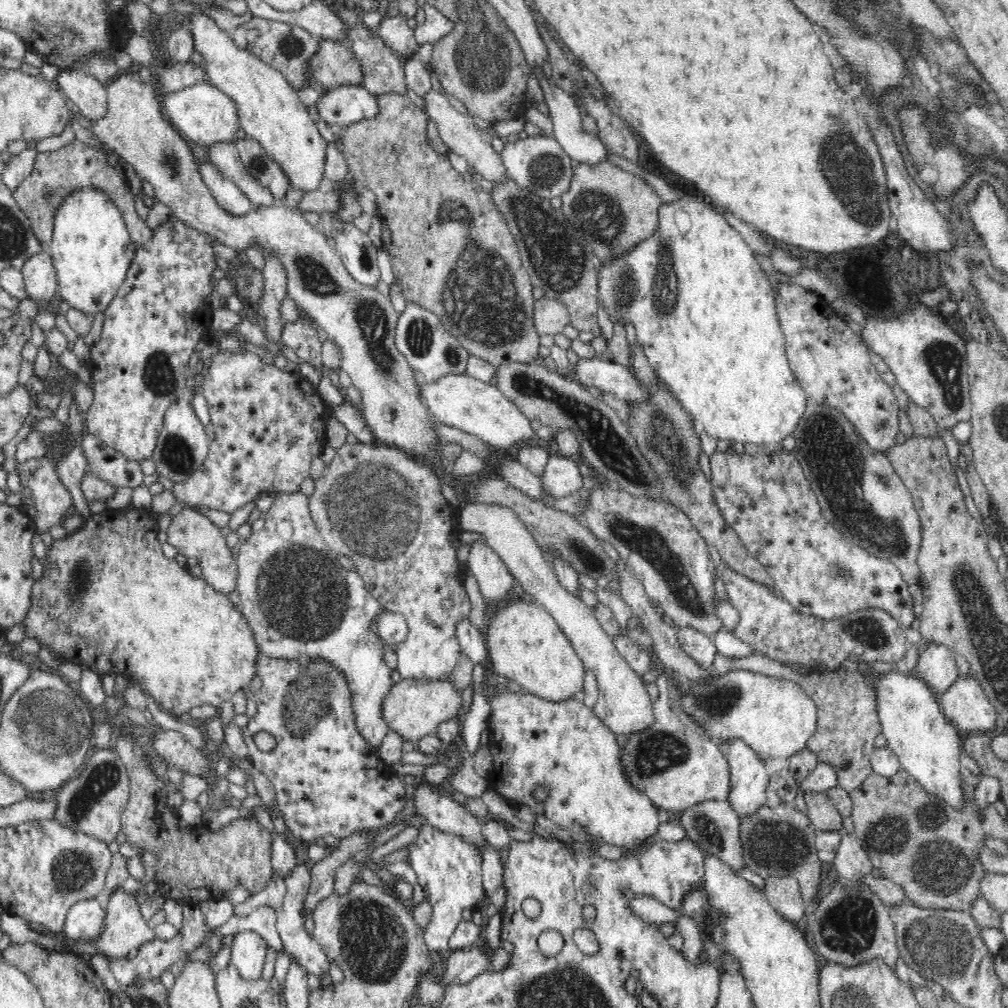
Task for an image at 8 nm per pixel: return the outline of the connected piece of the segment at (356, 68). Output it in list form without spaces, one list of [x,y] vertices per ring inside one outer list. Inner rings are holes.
[[[332,39],[318,40],[318,52],[308,62],[308,77],[317,88],[362,85],[364,80],[356,55],[347,44]]]

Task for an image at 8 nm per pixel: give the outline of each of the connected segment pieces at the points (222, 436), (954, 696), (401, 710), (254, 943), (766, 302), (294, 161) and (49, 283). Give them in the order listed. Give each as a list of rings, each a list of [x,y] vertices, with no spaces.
[[[218,352],[213,355],[211,361],[212,364],[210,364],[210,368],[208,368],[208,374],[203,378],[202,394],[208,404],[215,438],[211,442],[210,450],[204,464],[202,464],[196,472],[193,472],[187,481],[170,485],[174,497],[176,497],[178,503],[189,505],[190,508],[206,506],[210,509],[232,514],[235,513],[236,510],[245,507],[251,500],[254,500],[256,494],[260,494],[260,492],[296,493],[300,490],[300,484],[302,484],[306,478],[310,477],[310,462],[321,455],[321,450],[325,445],[326,421],[328,418],[327,403],[320,397],[316,388],[312,387],[302,376],[296,373],[282,372],[282,370],[276,368],[275,365],[266,364],[264,358],[260,358],[260,356],[254,354],[254,352],[236,352],[236,354]]]
[[[972,676],[958,677],[948,690],[936,696],[942,713],[959,732],[995,731],[996,710]]]
[[[451,677],[442,681],[401,679],[385,695],[381,703],[381,719],[390,732],[416,745],[424,736],[434,734],[442,722],[460,718],[461,703],[461,691],[454,688]]]
[[[240,931],[228,941],[231,961],[244,978],[259,979],[268,954],[269,944],[257,932]]]
[[[680,196],[680,200],[661,204],[658,207],[658,230],[650,238],[646,238],[644,242],[636,245],[636,248],[632,248],[628,254],[600,266],[597,288],[598,302],[602,302],[602,306],[610,314],[612,322],[620,320],[624,324],[636,326],[634,338],[638,338],[638,344],[642,346],[642,352],[646,354],[648,364],[654,371],[654,375],[678,399],[682,408],[693,421],[694,427],[705,430],[708,435],[717,440],[729,440],[732,443],[738,441],[743,444],[748,442],[755,444],[759,448],[770,448],[772,445],[786,444],[784,440],[790,438],[792,431],[804,414],[809,399],[789,366],[785,349],[785,336],[776,312],[775,283],[762,270],[760,262],[754,257],[754,252],[750,250],[740,232],[734,230],[723,215],[720,216],[718,211],[712,210],[710,206],[706,206],[706,204],[698,202],[698,200],[690,200],[690,198],[683,198],[683,196]]]
[[[192,13],[182,21],[194,38],[194,51],[198,51],[206,69],[206,81],[232,97],[239,107],[239,123],[248,137],[257,140],[264,150],[280,165],[293,189],[304,192],[318,190],[324,180],[324,160],[327,142],[318,132],[297,95],[284,75],[262,62],[251,52],[238,48],[230,32],[222,31],[203,13]]]
[[[47,249],[30,255],[21,267],[21,272],[29,300],[43,304],[58,297],[57,273]]]

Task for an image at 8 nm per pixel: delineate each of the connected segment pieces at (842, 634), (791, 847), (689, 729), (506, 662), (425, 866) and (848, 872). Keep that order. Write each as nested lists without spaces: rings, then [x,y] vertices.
[[[728,567],[722,568],[721,578],[728,594],[728,602],[740,615],[734,635],[774,660],[803,664],[812,670],[817,668],[816,670],[822,671],[832,671],[840,667],[849,654],[872,664],[876,660],[903,663],[910,642],[905,635],[905,626],[884,610],[860,609],[825,621],[800,614],[777,591],[770,590]]]
[[[781,803],[776,808],[762,805],[751,815],[740,815],[739,835],[741,855],[749,869],[766,877],[794,877],[799,882],[806,903],[818,896],[822,882],[821,860],[815,846],[817,830],[806,816],[793,804]]]
[[[660,694],[653,704],[655,724],[644,733],[636,734],[621,740],[621,754],[624,771],[632,786],[648,795],[652,804],[658,809],[664,809],[671,816],[680,814],[695,803],[716,799],[726,801],[731,788],[729,762],[721,745],[709,737],[697,734],[693,725],[685,724],[676,714],[669,710],[668,694]]]
[[[523,596],[496,608],[488,624],[485,645],[493,672],[514,680],[522,689],[552,702],[581,697],[586,672],[584,665],[556,621],[536,602]]]
[[[426,822],[420,826],[418,838],[411,845],[409,864],[417,874],[417,888],[426,891],[427,901],[433,908],[431,920],[423,929],[423,937],[430,952],[436,951],[444,957],[449,952],[451,934],[463,921],[462,912],[476,909],[485,899],[482,853],[471,840],[438,830]]]
[[[846,833],[841,836],[833,866],[838,876],[846,878],[850,883],[857,883],[871,872],[873,863],[857,840],[855,833]]]

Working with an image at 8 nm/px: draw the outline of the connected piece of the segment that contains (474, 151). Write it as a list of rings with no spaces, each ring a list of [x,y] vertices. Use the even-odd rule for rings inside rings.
[[[431,90],[428,94],[424,94],[423,100],[425,104],[424,114],[427,120],[432,120],[437,124],[439,136],[449,148],[466,159],[468,166],[473,166],[476,172],[488,180],[493,185],[506,184],[508,180],[507,170],[504,166],[501,153],[498,153],[492,147],[493,136],[486,129],[478,127],[471,117],[458,112],[456,108],[450,105],[450,100],[444,94]]]

